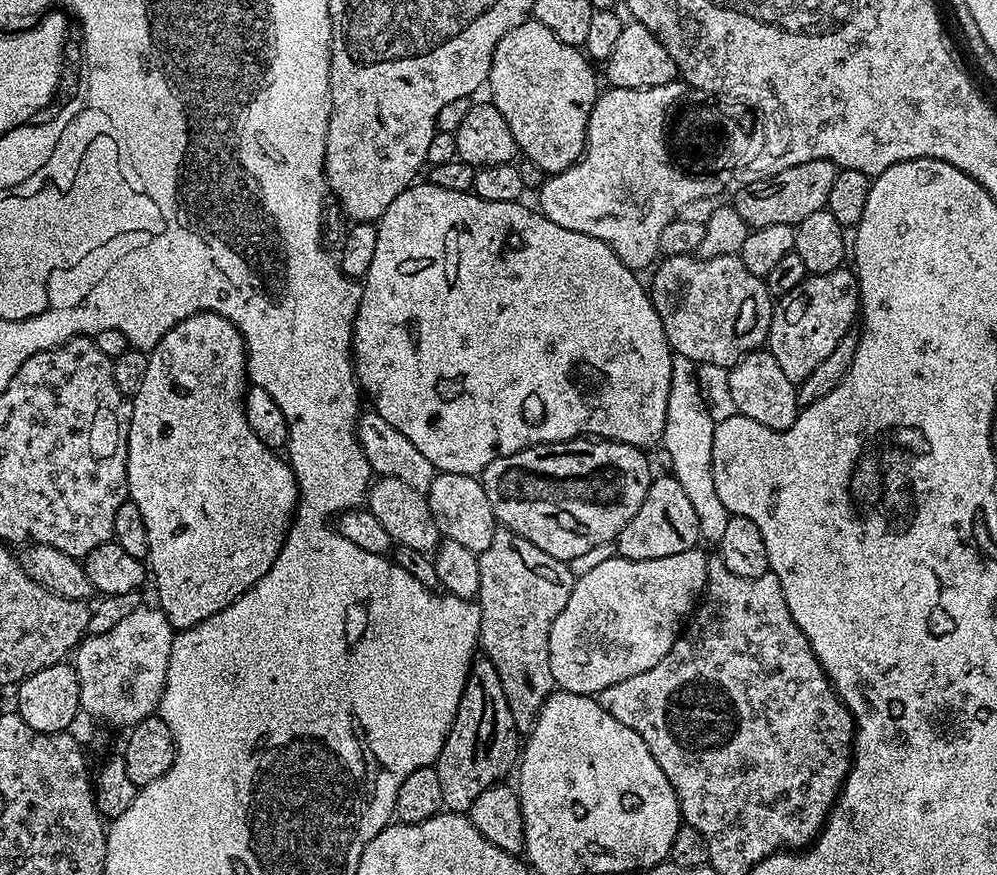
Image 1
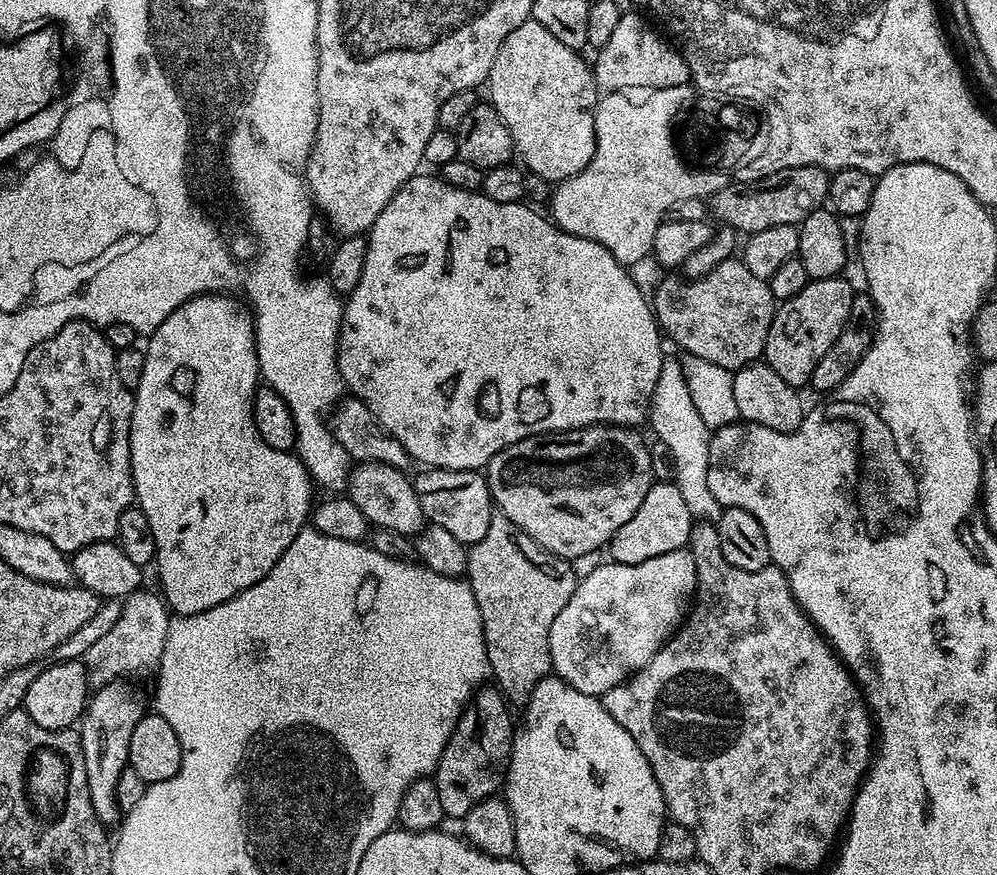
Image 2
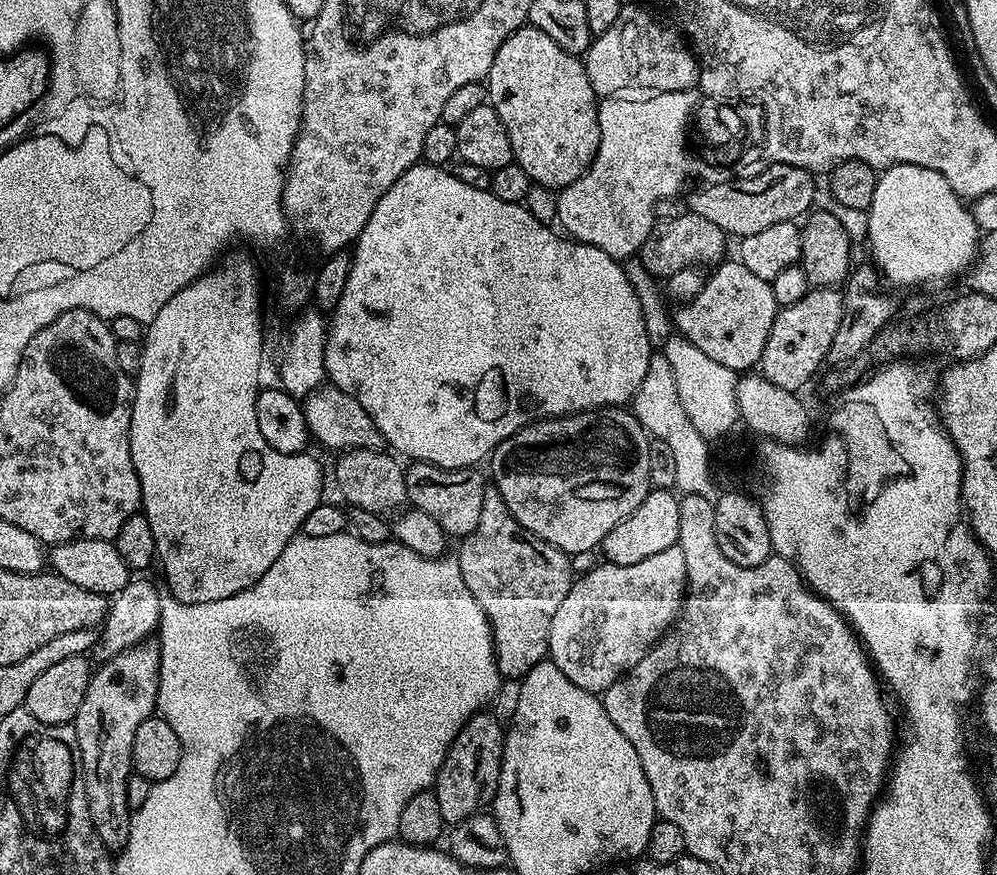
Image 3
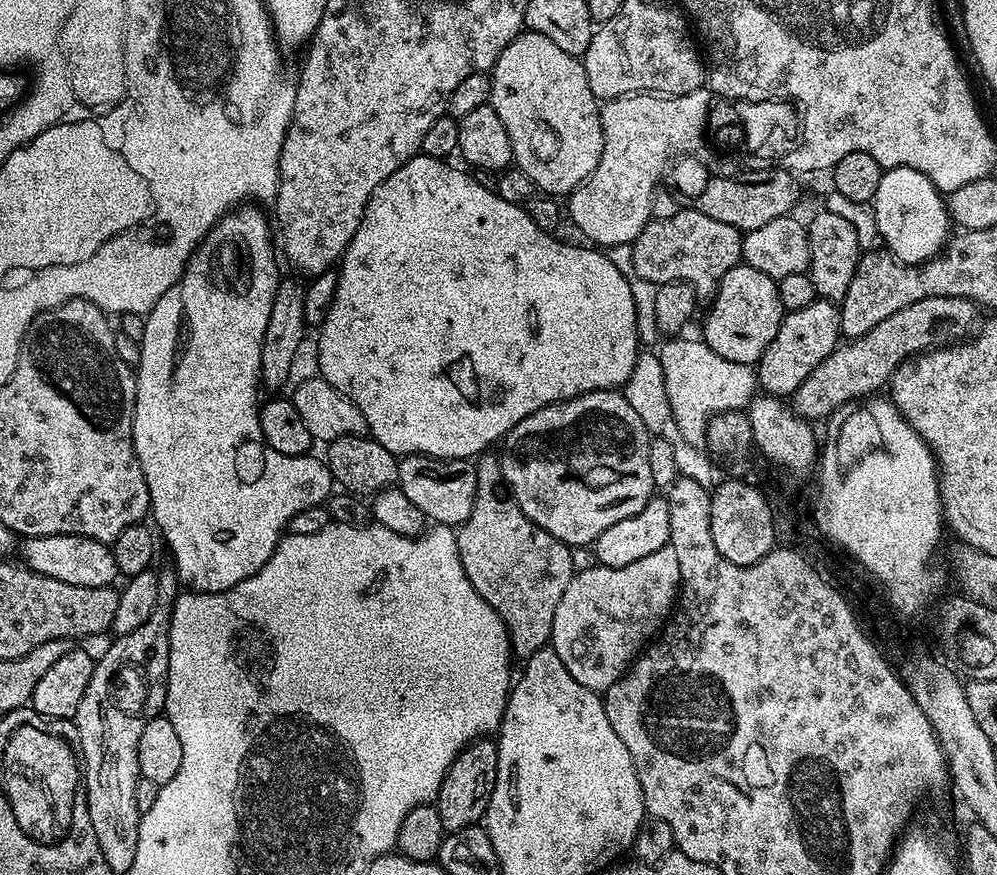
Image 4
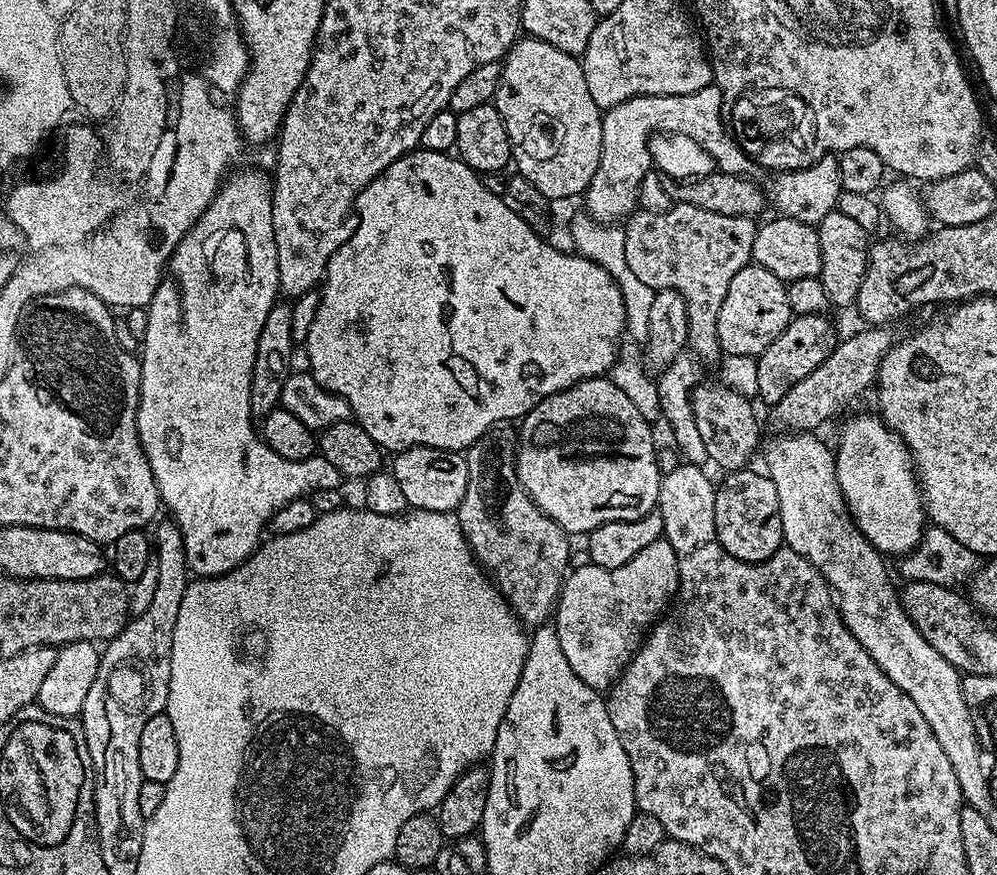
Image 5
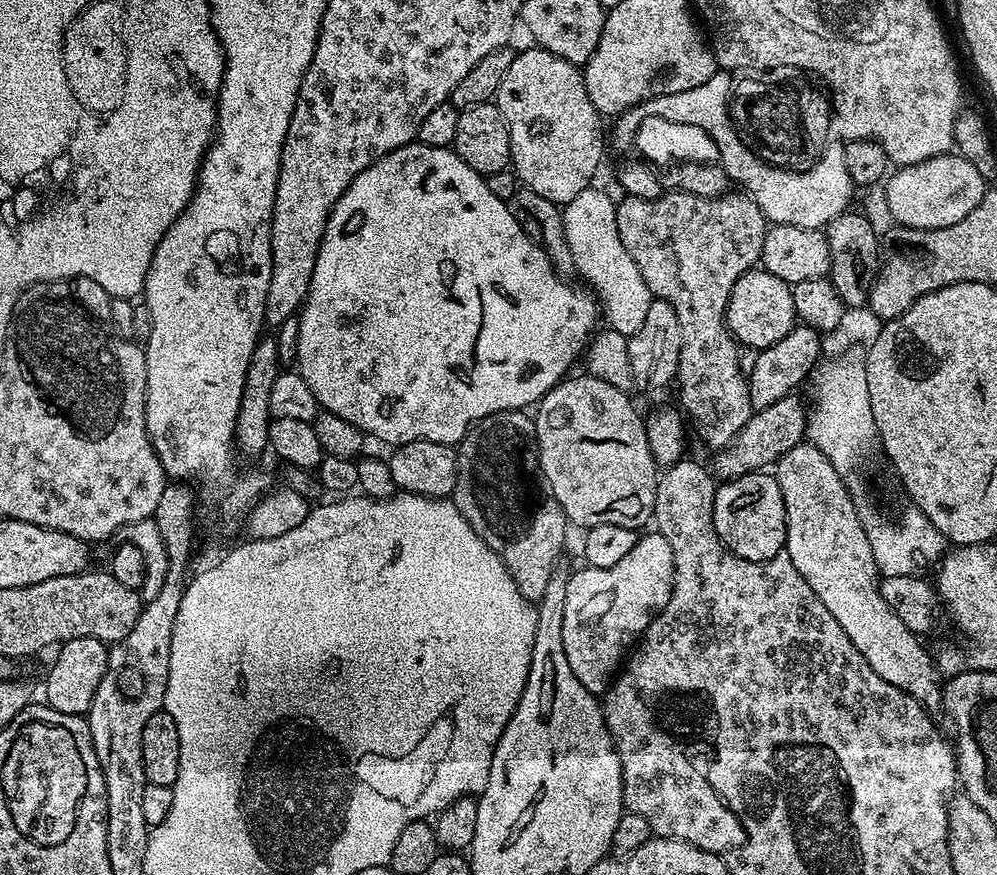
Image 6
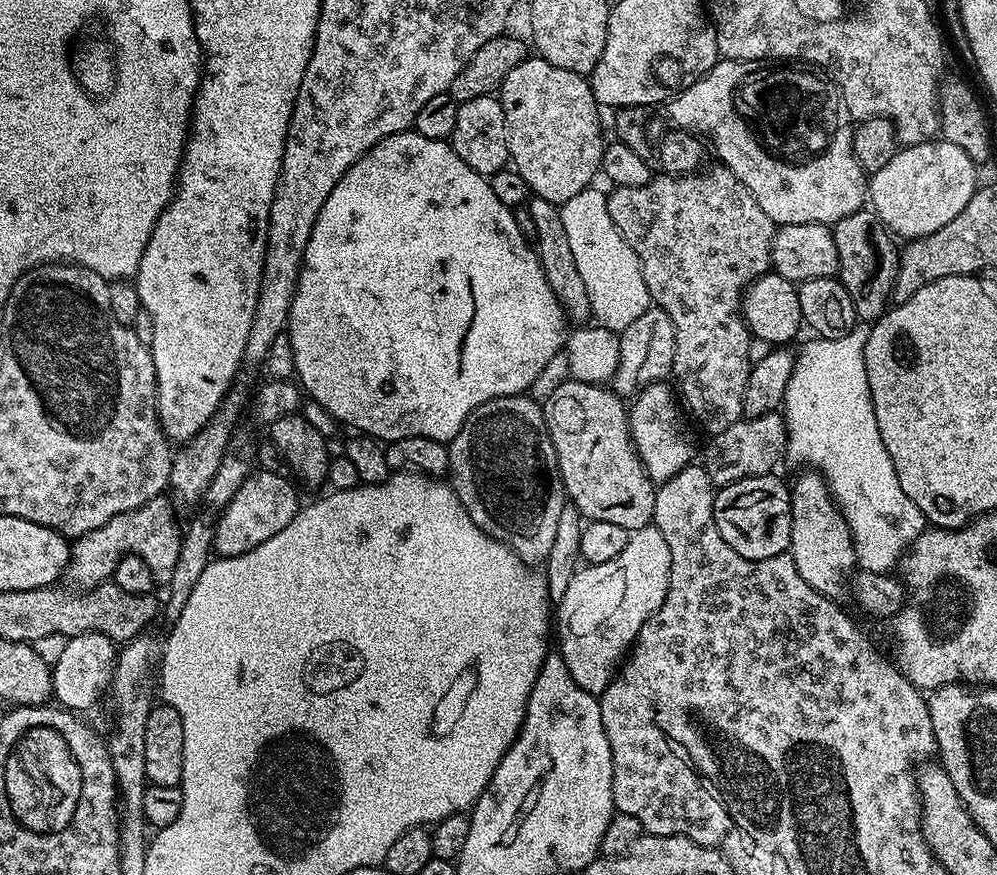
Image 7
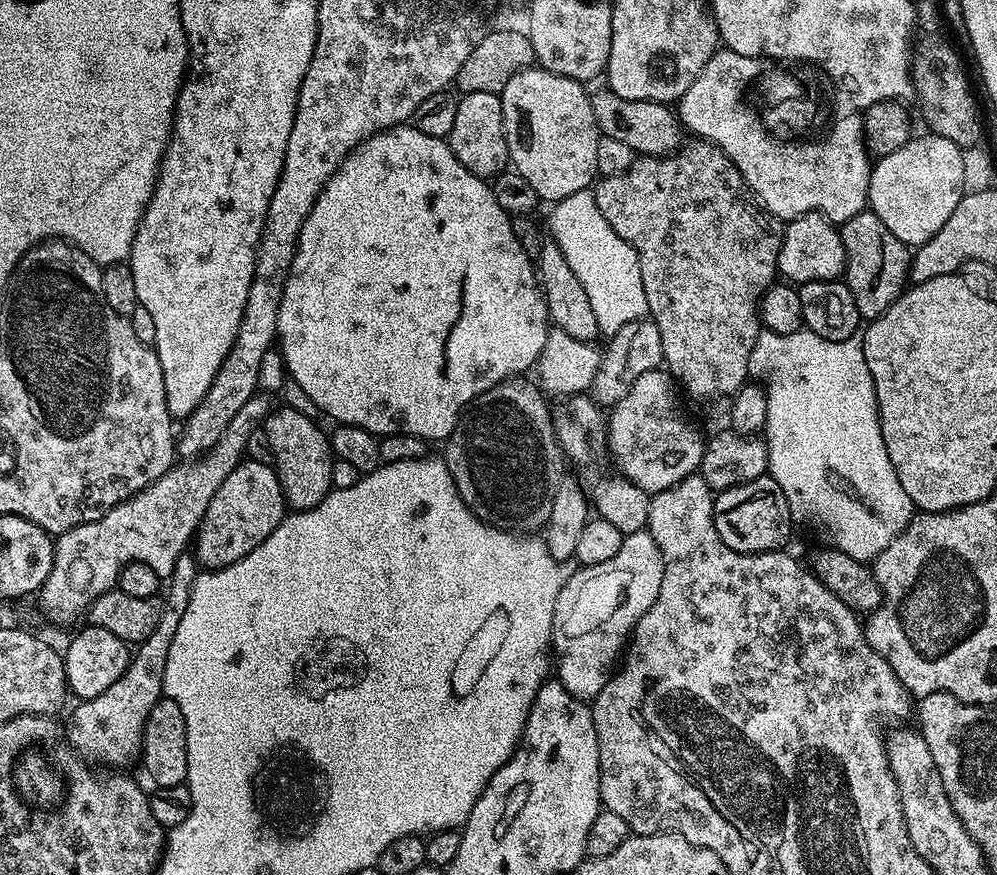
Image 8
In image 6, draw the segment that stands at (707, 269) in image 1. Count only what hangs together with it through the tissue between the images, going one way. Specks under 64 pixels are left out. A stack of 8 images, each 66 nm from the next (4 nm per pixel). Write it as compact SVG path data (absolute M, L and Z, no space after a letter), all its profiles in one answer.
M763 270L742 274L742 278L734 282L734 290L728 299L728 309L724 317L732 335L745 349L769 348L774 342L778 342L778 338L786 338L786 334L797 327L792 285Z

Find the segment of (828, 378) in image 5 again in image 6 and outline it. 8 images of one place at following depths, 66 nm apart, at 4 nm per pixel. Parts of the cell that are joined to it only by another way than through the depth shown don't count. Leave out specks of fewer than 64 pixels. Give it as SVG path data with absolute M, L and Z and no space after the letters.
M793 394L782 398L782 402L774 402L774 406L755 409L746 426L738 430L738 434L725 448L719 449L713 455L716 457L713 458L712 464L710 463L711 471L721 481L733 480L775 465L776 461L782 458L782 454L786 454L786 450L801 443L806 436L808 413L806 404L798 397L799 395Z

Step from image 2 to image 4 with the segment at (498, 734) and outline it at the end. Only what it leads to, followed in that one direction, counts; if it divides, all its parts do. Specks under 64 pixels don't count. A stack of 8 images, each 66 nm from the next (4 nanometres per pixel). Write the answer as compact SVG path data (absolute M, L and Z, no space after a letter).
M491 739L474 740L452 760L434 802L445 833L457 832L470 824L479 823L485 817L496 778L497 748L495 741Z

